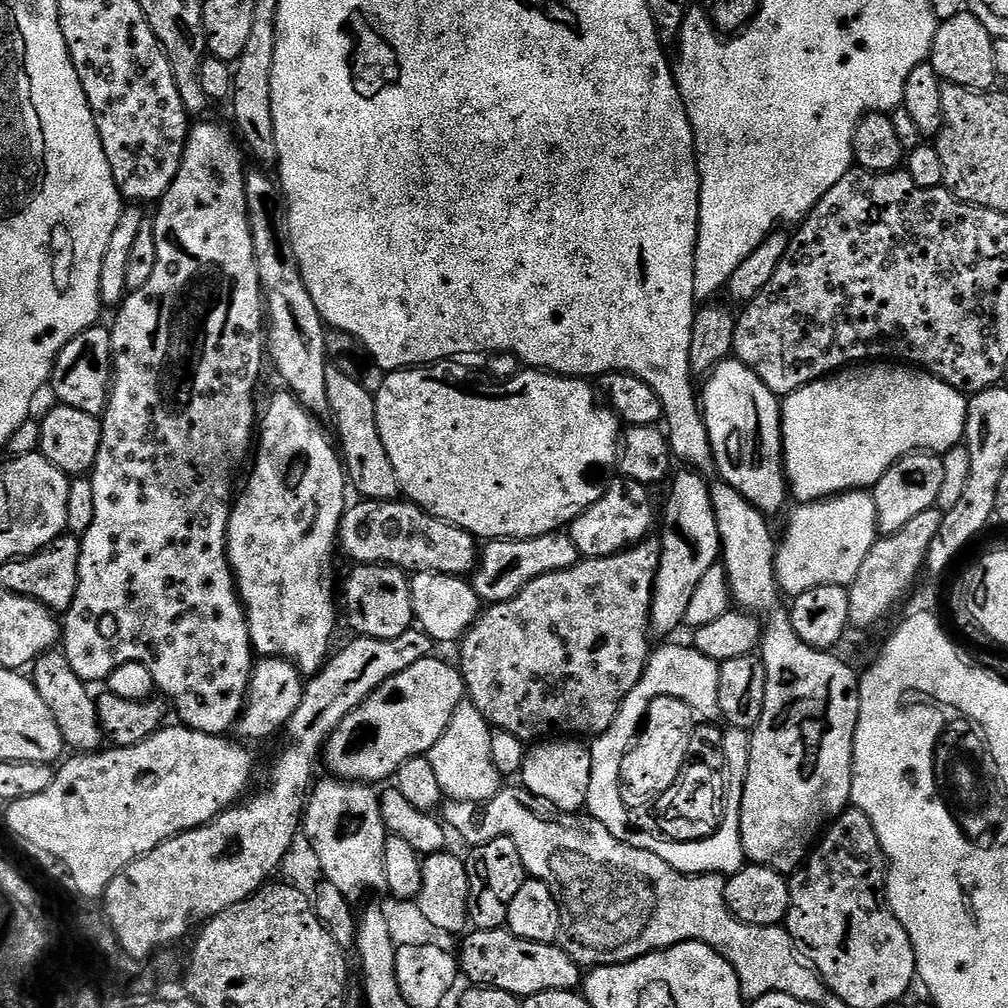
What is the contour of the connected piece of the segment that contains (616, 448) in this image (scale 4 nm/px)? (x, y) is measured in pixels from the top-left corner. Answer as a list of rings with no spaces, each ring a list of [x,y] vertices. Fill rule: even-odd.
[[[441,362],[419,368],[405,368],[399,372],[387,373],[382,390],[374,393],[378,414],[378,434],[382,434],[382,446],[390,454],[394,474],[398,474],[401,493],[411,503],[437,516],[448,524],[466,530],[472,536],[485,541],[529,540],[535,536],[545,536],[551,532],[567,529],[594,502],[598,502],[608,490],[618,472],[618,461],[622,451],[622,421],[611,408],[596,405],[598,392],[591,388],[589,381],[575,376],[558,376],[543,370],[524,370],[521,376],[499,384],[496,380],[480,380],[476,372],[471,372],[464,362]]]

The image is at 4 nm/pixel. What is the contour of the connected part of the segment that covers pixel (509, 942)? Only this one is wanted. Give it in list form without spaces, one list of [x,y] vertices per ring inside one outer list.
[[[507,927],[472,930],[463,940],[464,945],[458,951],[458,963],[463,979],[468,979],[469,985],[506,990],[521,998],[550,990],[575,992],[581,987],[581,965],[576,964],[559,943],[530,942],[526,938],[518,938]]]

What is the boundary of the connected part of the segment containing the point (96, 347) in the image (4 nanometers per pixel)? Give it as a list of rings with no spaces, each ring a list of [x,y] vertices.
[[[107,327],[87,328],[78,334],[58,354],[52,368],[50,392],[57,396],[66,408],[82,410],[82,414],[103,417],[108,405],[108,394],[112,391],[114,373],[112,371],[112,334]]]

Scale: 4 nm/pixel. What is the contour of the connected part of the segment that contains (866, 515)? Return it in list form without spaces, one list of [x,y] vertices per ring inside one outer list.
[[[867,491],[846,492],[833,496],[827,500],[804,502],[792,512],[788,520],[788,529],[784,532],[784,540],[779,541],[776,550],[777,577],[788,576],[788,588],[793,597],[798,597],[806,590],[814,590],[814,586],[830,586],[841,582],[851,581],[856,571],[860,569],[860,562],[870,554],[878,539],[876,526],[876,511],[871,495]]]

